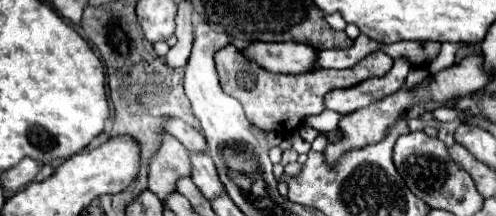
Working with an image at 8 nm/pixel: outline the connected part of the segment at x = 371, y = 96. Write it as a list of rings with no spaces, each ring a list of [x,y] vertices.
[[[404,60],[394,62],[392,70],[384,78],[370,78],[370,80],[362,82],[360,86],[352,86],[348,90],[332,90],[326,96],[326,106],[336,112],[344,110],[344,112],[340,112],[344,116],[352,114],[360,108],[366,108],[374,102],[380,102],[380,100],[396,94],[404,86],[408,72],[410,72],[408,62],[404,62]]]

